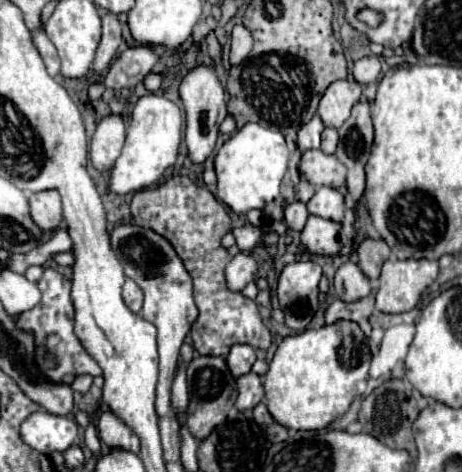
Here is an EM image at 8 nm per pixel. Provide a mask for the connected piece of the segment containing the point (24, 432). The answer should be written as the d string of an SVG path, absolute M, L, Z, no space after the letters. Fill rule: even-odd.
M47 411L29 415L21 425L21 439L45 455L67 451L71 445L75 445L77 435L79 425L73 419L49 415Z

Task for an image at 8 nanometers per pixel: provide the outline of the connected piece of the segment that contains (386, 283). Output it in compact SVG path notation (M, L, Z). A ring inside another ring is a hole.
M389 257L383 265L381 277L379 277L379 291L377 291L377 309L383 313L403 313L409 311L417 305L421 293L435 281L439 273L439 263L437 261L429 261L429 259L397 259L397 257Z

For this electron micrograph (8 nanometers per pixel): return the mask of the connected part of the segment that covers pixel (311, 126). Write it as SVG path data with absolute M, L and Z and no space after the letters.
M315 115L309 123L305 123L301 129L299 129L299 137L297 137L297 147L301 151L307 151L307 149L319 149L319 137L323 133L325 125L321 121L319 115Z

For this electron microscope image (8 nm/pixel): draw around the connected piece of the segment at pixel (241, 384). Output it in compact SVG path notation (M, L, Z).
M253 371L237 379L237 389L239 389L239 397L235 401L237 411L253 409L257 403L263 401L263 383L259 375Z

